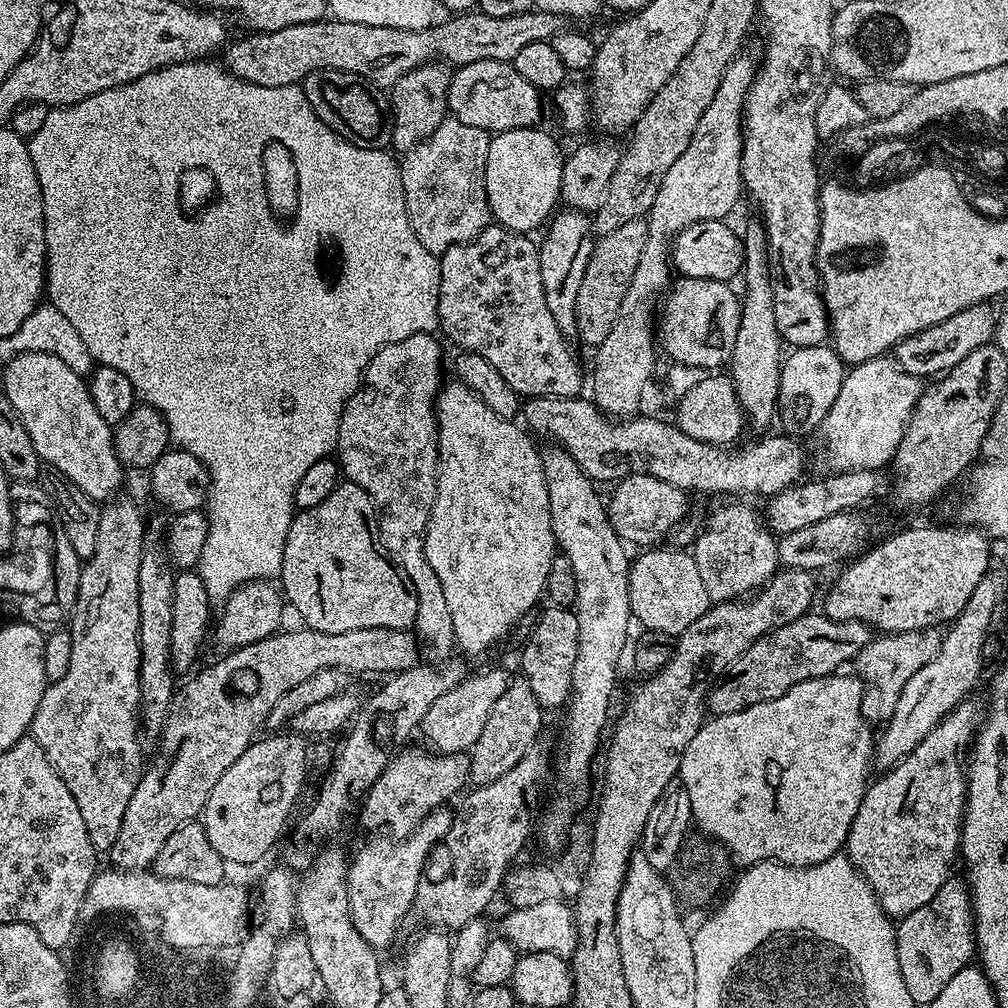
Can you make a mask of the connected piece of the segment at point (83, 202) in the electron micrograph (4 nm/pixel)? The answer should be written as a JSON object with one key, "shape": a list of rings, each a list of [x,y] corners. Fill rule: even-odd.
{"shape":[[[189,62],[189,63],[187,63],[187,64],[169,64],[169,65],[168,65],[168,67],[167,67],[167,68],[162,68],[162,69],[160,69],[160,71],[158,71],[158,72],[151,72],[151,73],[150,73],[150,74],[146,74],[146,75],[145,75],[145,76],[143,76],[143,77],[142,77],[142,78],[138,78],[138,79],[137,79],[137,80],[135,80],[135,81],[134,81],[134,82],[130,82],[130,83],[129,83],[129,84],[123,84],[123,85],[122,85],[122,86],[118,86],[118,87],[117,87],[117,88],[111,88],[111,89],[110,89],[110,90],[102,90],[102,91],[101,91],[101,92],[99,92],[99,93],[98,93],[98,94],[94,94],[94,95],[93,95],[93,96],[91,96],[91,97],[90,97],[90,98],[86,98],[86,99],[85,99],[85,100],[83,100],[83,101],[82,101],[82,102],[78,102],[78,103],[77,103],[77,104],[69,104],[69,105],[68,105],[68,107],[66,107],[66,108],[54,108],[54,109],[51,109],[51,110],[49,110],[49,112],[48,112],[48,113],[47,113],[47,114],[46,114],[46,122],[42,122],[42,126],[41,126],[41,128],[40,128],[40,129],[39,129],[39,130],[38,130],[38,134],[34,134],[34,135],[33,135],[33,136],[29,136],[29,137],[27,137],[27,140],[26,140],[26,143],[27,143],[27,145],[28,145],[28,153],[29,153],[29,154],[30,154],[30,162],[34,162],[34,170],[35,170],[35,171],[36,171],[36,173],[37,173],[37,174],[38,174],[38,186],[39,186],[39,187],[40,187],[40,189],[41,189],[41,190],[42,190],[42,214],[43,214],[43,215],[44,215],[44,229],[45,229],[45,230],[46,230],[46,258],[45,258],[45,259],[44,259],[44,267],[45,267],[45,269],[46,269],[46,300],[47,300],[47,303],[49,303],[49,304],[53,304],[53,305],[54,305],[54,306],[56,306],[56,307],[57,307],[57,308],[58,308],[58,310],[60,310],[60,311],[61,311],[61,312],[62,312],[62,313],[63,313],[63,315],[64,315],[64,316],[65,316],[65,317],[67,317],[67,320],[68,320],[68,321],[69,321],[69,322],[70,322],[70,323],[71,323],[71,325],[73,325],[73,326],[74,326],[74,327],[75,327],[75,329],[76,329],[76,330],[78,330],[78,332],[79,332],[79,333],[80,333],[80,334],[81,334],[81,336],[82,336],[82,339],[83,339],[83,341],[84,341],[84,342],[86,342],[86,347],[87,347],[87,349],[88,349],[88,351],[89,351],[89,352],[90,352],[90,354],[91,354],[91,355],[92,355],[92,358],[93,358],[93,361],[95,361],[95,363],[96,363],[96,364],[97,364],[97,365],[100,365],[100,366],[103,366],[103,367],[106,367],[106,368],[113,368],[113,369],[114,369],[114,370],[118,370],[118,371],[120,371],[120,373],[122,373],[122,374],[126,374],[126,378],[130,378],[130,382],[131,382],[131,383],[132,383],[132,385],[133,385],[133,386],[134,386],[134,390],[135,390],[135,391],[136,391],[136,394],[137,394],[137,397],[139,397],[139,399],[140,399],[140,400],[141,400],[141,401],[143,401],[143,403],[145,403],[145,404],[149,404],[149,405],[150,405],[150,406],[154,406],[154,410],[158,410],[158,411],[159,411],[159,412],[160,412],[160,413],[161,413],[161,414],[162,414],[162,418],[166,418],[166,426],[167,426],[167,427],[168,427],[168,435],[169,435],[169,437],[170,437],[170,440],[171,440],[171,443],[172,443],[172,444],[173,444],[173,445],[175,445],[175,447],[178,447],[178,448],[180,448],[180,449],[182,449],[182,450],[183,450],[183,451],[184,451],[184,452],[189,452],[189,453],[190,453],[190,454],[194,454],[194,458],[198,458],[198,459],[199,459],[199,460],[201,460],[201,462],[202,462],[202,463],[204,463],[204,464],[205,464],[205,466],[207,466],[207,468],[208,468],[208,476],[209,476],[209,478],[210,478],[210,479],[212,479],[212,485],[211,485],[211,486],[210,486],[210,487],[209,487],[209,488],[208,488],[208,499],[207,499],[207,501],[206,501],[206,515],[207,515],[207,517],[208,517],[208,519],[209,519],[209,521],[210,521],[210,523],[209,523],[209,526],[208,526],[208,533],[207,533],[207,534],[206,534],[206,546],[202,546],[202,554],[201,554],[201,555],[200,555],[200,563],[199,563],[199,565],[198,565],[198,571],[199,571],[199,573],[200,573],[200,577],[201,577],[201,578],[202,578],[202,582],[206,582],[206,594],[207,594],[207,595],[208,595],[208,596],[209,596],[209,597],[210,597],[210,599],[211,599],[211,600],[213,600],[213,601],[214,601],[214,602],[223,602],[223,601],[225,601],[225,600],[227,600],[227,599],[228,599],[228,597],[229,597],[229,596],[231,596],[231,595],[232,595],[232,593],[233,593],[233,592],[235,592],[235,591],[236,591],[236,589],[237,589],[237,588],[240,588],[240,587],[241,587],[241,586],[242,586],[242,585],[244,585],[244,584],[248,584],[248,583],[250,583],[250,581],[252,581],[252,580],[267,580],[267,581],[271,581],[271,580],[272,580],[272,579],[273,579],[273,578],[276,578],[276,577],[279,577],[279,575],[280,575],[280,571],[281,571],[281,570],[282,570],[282,554],[283,554],[283,553],[284,553],[284,551],[285,551],[285,550],[286,550],[286,534],[287,534],[287,533],[288,533],[288,531],[289,531],[289,530],[290,530],[290,526],[291,526],[291,525],[292,525],[292,518],[293,518],[293,515],[294,515],[294,513],[295,513],[295,512],[296,512],[296,511],[297,511],[297,506],[296,506],[296,487],[297,487],[297,486],[298,486],[298,482],[302,482],[302,477],[303,477],[303,476],[304,476],[304,475],[306,475],[306,470],[310,470],[310,466],[314,466],[314,462],[318,462],[318,461],[319,461],[319,460],[323,460],[323,459],[325,459],[325,457],[327,457],[327,456],[328,456],[328,455],[329,455],[329,453],[331,453],[331,452],[332,452],[332,451],[333,451],[333,449],[335,449],[335,446],[336,446],[336,439],[337,439],[337,438],[338,438],[338,426],[339,426],[339,425],[340,425],[340,419],[341,419],[341,418],[342,418],[342,410],[343,410],[343,409],[344,409],[344,407],[345,407],[345,406],[346,406],[346,402],[347,402],[347,401],[348,401],[348,399],[350,399],[350,398],[351,398],[351,396],[353,396],[353,394],[354,394],[354,393],[355,393],[355,392],[356,392],[356,391],[358,391],[358,389],[360,389],[360,386],[361,386],[361,383],[362,383],[362,381],[363,381],[363,380],[364,380],[364,379],[365,379],[365,376],[366,376],[366,373],[367,373],[367,371],[368,371],[368,363],[369,363],[369,362],[370,362],[370,361],[372,361],[372,359],[373,359],[373,358],[374,358],[374,354],[378,354],[378,350],[382,350],[382,349],[383,349],[383,348],[385,348],[385,346],[386,346],[386,345],[388,345],[388,344],[393,344],[393,343],[394,343],[394,342],[402,342],[402,338],[410,338],[410,334],[418,334],[418,333],[419,333],[419,332],[431,332],[431,333],[435,333],[435,332],[436,332],[436,331],[437,331],[437,329],[439,329],[439,326],[440,326],[440,319],[439,319],[439,318],[438,318],[438,294],[439,294],[439,293],[440,293],[440,262],[439,262],[439,259],[438,259],[438,256],[437,256],[437,253],[435,253],[435,252],[431,252],[431,251],[430,251],[430,250],[426,250],[426,246],[422,246],[422,242],[418,242],[418,238],[417,238],[417,237],[416,237],[416,235],[415,235],[415,234],[414,234],[414,230],[413,230],[413,229],[412,229],[412,227],[411,227],[411,226],[410,226],[410,218],[409,218],[409,217],[408,217],[408,211],[407,211],[407,210],[406,210],[406,194],[405,194],[405,193],[404,193],[404,191],[403,191],[403,190],[402,190],[402,178],[401,178],[401,177],[400,177],[400,165],[399,165],[399,163],[398,163],[398,160],[397,160],[397,157],[396,157],[396,156],[395,156],[395,155],[392,155],[392,156],[393,156],[393,157],[392,157],[392,156],[387,156],[387,155],[388,155],[388,154],[389,154],[389,153],[388,153],[388,152],[387,152],[387,151],[385,151],[385,149],[382,149],[382,148],[355,148],[355,147],[354,147],[354,145],[353,145],[353,144],[352,144],[352,143],[351,143],[351,142],[349,142],[349,141],[348,141],[348,140],[347,140],[347,138],[346,138],[346,137],[344,137],[344,136],[342,136],[342,135],[340,135],[340,133],[339,133],[339,132],[335,132],[335,131],[334,131],[334,130],[330,130],[330,126],[326,126],[326,125],[325,125],[325,124],[324,124],[324,123],[323,123],[323,122],[322,122],[322,121],[321,121],[321,120],[320,120],[320,119],[319,119],[319,118],[318,118],[318,114],[314,114],[314,110],[313,110],[313,109],[312,109],[312,108],[311,108],[311,106],[310,106],[310,102],[309,102],[309,101],[308,101],[308,99],[307,99],[307,98],[306,98],[306,94],[305,94],[305,93],[304,93],[304,90],[303,90],[303,87],[301,87],[301,85],[300,85],[300,84],[291,84],[291,85],[290,85],[290,86],[254,86],[254,85],[253,85],[253,84],[251,84],[251,83],[250,83],[250,82],[246,82],[246,81],[245,81],[245,80],[239,80],[239,78],[238,78],[238,77],[237,77],[237,76],[234,76],[234,75],[232,75],[232,73],[231,73],[231,72],[229,72],[229,71],[227,71],[227,70],[225,70],[225,69],[224,69],[224,68],[223,68],[223,67],[221,67],[221,65],[220,65],[220,64],[219,64],[219,63],[216,63],[216,64],[217,64],[217,65],[216,65],[216,64],[208,64],[208,63],[212,63],[212,62]],[[324,236],[340,236],[340,276],[336,276],[336,277],[332,277],[332,276],[330,276],[330,277],[328,277],[328,278],[327,278],[327,280],[326,280],[326,282],[327,282],[327,284],[324,284],[324,272],[323,272],[323,270],[322,270],[322,269],[320,269],[320,268],[318,268],[318,252],[320,252],[320,251],[322,251],[322,250],[323,250],[323,248],[324,248]]]}

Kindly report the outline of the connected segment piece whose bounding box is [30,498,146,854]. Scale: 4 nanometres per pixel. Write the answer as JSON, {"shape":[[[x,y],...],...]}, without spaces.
{"shape":[[[113,499],[105,503],[100,510],[98,522],[98,542],[94,542],[94,554],[81,567],[80,585],[78,586],[78,598],[76,606],[70,613],[70,631],[74,642],[74,651],[70,657],[70,670],[66,670],[66,678],[49,684],[42,694],[42,702],[38,702],[38,710],[32,719],[30,729],[31,739],[42,746],[50,766],[66,782],[66,790],[74,794],[74,802],[78,802],[78,810],[82,810],[82,822],[86,822],[86,834],[90,834],[90,842],[96,848],[97,853],[104,854],[111,849],[114,838],[118,838],[118,830],[122,830],[122,818],[126,814],[126,806],[130,806],[130,798],[138,786],[141,776],[144,775],[146,759],[140,749],[140,736],[142,737],[142,721],[140,719],[140,614],[138,608],[138,572],[142,566],[142,558],[146,551],[144,544],[144,516],[140,508],[132,500]]]}

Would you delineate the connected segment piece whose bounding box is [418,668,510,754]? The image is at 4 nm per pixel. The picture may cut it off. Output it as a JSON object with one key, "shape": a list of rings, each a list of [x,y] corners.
{"shape":[[[488,668],[485,672],[465,675],[463,680],[454,686],[454,690],[446,690],[430,710],[426,710],[426,718],[422,718],[418,729],[424,735],[423,743],[436,754],[464,754],[478,742],[482,729],[486,726],[486,718],[490,718],[490,710],[494,710],[494,702],[502,698],[502,690],[506,690],[510,676],[500,668]]]}

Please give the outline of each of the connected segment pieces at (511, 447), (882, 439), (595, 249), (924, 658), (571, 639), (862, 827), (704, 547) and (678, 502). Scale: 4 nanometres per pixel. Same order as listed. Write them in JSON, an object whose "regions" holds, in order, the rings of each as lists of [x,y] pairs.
{"regions":[[[[459,382],[451,383],[445,383],[441,387],[440,395],[436,398],[436,429],[438,430],[436,497],[428,519],[428,529],[424,532],[424,553],[430,566],[434,566],[434,574],[438,574],[438,582],[442,582],[442,594],[446,594],[450,622],[454,626],[459,651],[464,651],[465,657],[480,656],[487,648],[494,647],[539,600],[542,600],[545,595],[546,578],[550,574],[552,559],[558,554],[558,549],[550,522],[550,498],[546,490],[541,449],[538,450],[532,445],[533,437],[519,423],[494,414],[494,410],[490,410],[490,406],[486,406],[486,402],[482,402],[482,398],[474,394],[474,390],[470,390],[465,384]]],[[[887,355],[851,365],[844,373],[842,390],[838,390],[834,406],[830,406],[818,429],[818,437],[824,443],[820,448],[820,460],[828,467],[827,471],[887,469],[896,457],[912,411],[920,400],[920,384],[921,377],[902,370],[899,363]]],[[[641,218],[631,220],[610,230],[610,234],[599,237],[592,245],[592,253],[586,262],[582,282],[578,286],[578,302],[574,306],[576,315],[576,336],[584,344],[601,344],[606,334],[614,330],[614,322],[619,318],[626,290],[630,290],[638,257],[646,246],[648,221]]],[[[919,628],[909,632],[893,632],[877,635],[854,659],[854,672],[864,681],[864,718],[872,726],[883,726],[894,714],[898,698],[902,698],[902,686],[934,658],[938,646],[942,646],[944,632],[940,628]]],[[[545,607],[545,612],[536,620],[528,641],[524,644],[524,653],[520,656],[522,679],[534,690],[541,709],[563,709],[572,692],[572,671],[574,658],[578,658],[578,618],[571,607]]],[[[975,698],[963,700],[941,724],[934,726],[934,730],[930,730],[930,734],[926,734],[926,738],[922,738],[922,742],[918,742],[918,746],[914,746],[914,750],[910,750],[910,754],[906,754],[906,758],[902,758],[894,767],[880,774],[877,780],[875,777],[869,783],[868,789],[864,791],[864,797],[858,806],[858,814],[854,814],[854,822],[850,826],[846,855],[851,864],[866,878],[866,882],[874,890],[874,894],[887,916],[899,918],[906,914],[914,914],[914,910],[919,910],[920,907],[926,906],[926,902],[930,902],[930,898],[934,898],[934,894],[938,894],[938,890],[942,890],[942,886],[950,879],[951,872],[948,871],[951,870],[952,863],[955,860],[957,863],[958,860],[958,853],[960,851],[960,827],[964,824],[964,801],[968,798],[966,749],[973,743],[981,723],[982,704],[979,704]]],[[[724,504],[712,517],[708,520],[708,525],[700,532],[700,537],[696,540],[696,545],[690,548],[694,562],[698,566],[698,575],[702,577],[702,582],[706,585],[706,594],[708,595],[709,601],[712,602],[736,602],[741,598],[747,597],[749,594],[755,593],[757,590],[764,587],[773,576],[776,575],[778,571],[778,565],[780,564],[780,559],[778,558],[778,550],[776,549],[777,537],[774,535],[771,528],[768,527],[765,517],[760,516],[751,508],[748,504]]],[[[634,474],[626,476],[615,485],[612,497],[607,497],[606,507],[608,509],[608,521],[614,526],[614,530],[619,534],[621,540],[632,544],[644,544],[640,546],[656,546],[667,532],[672,532],[684,520],[684,515],[688,512],[688,500],[683,488],[674,486],[670,482],[662,482],[662,478],[650,478],[646,474]]]]}

